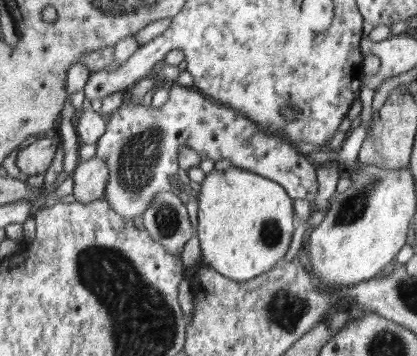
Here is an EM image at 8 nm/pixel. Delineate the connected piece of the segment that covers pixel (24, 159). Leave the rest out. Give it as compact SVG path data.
M42 137L17 154L17 167L27 177L43 175L52 167L53 152L59 151L59 140Z

